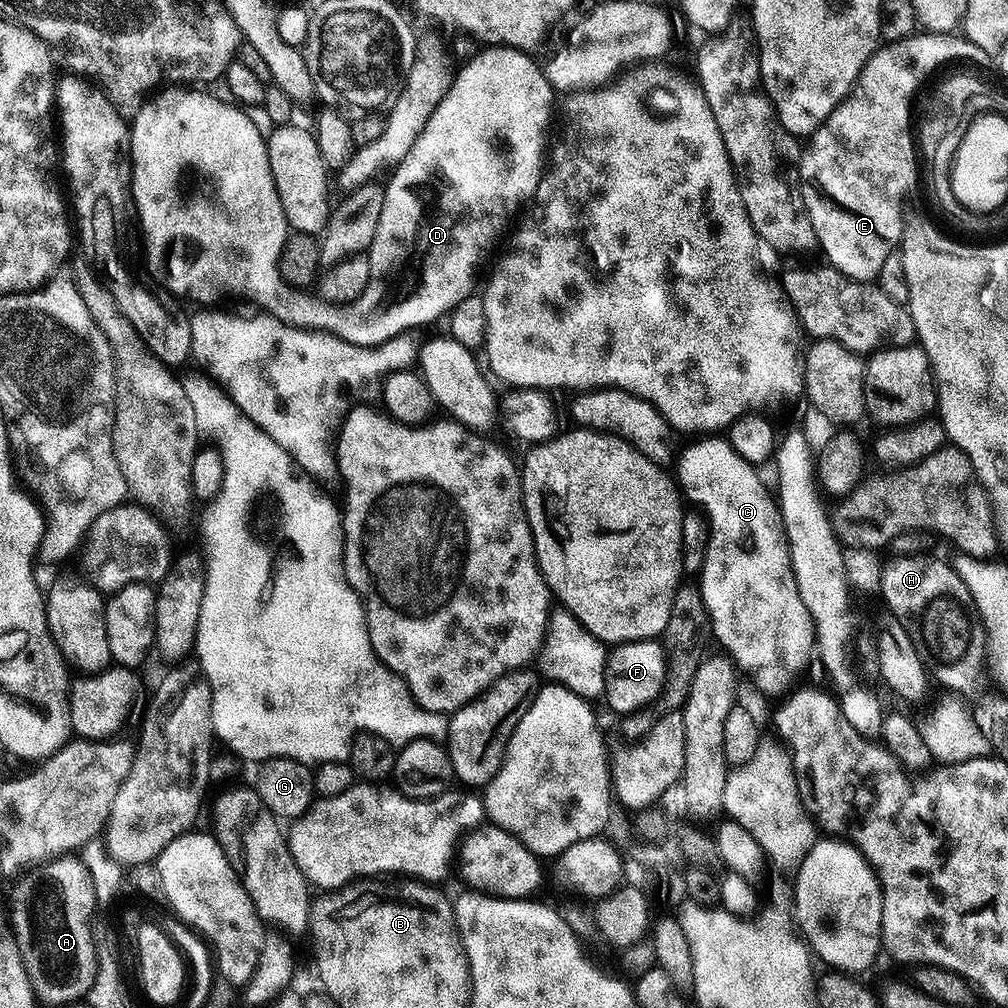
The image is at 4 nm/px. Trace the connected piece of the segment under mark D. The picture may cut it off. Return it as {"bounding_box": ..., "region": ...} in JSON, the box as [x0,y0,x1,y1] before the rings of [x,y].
{"bounding_box":[342,46,552,348],"region":[[[488,46],[480,51],[484,52],[478,53],[473,60],[466,61],[461,68],[459,65],[446,98],[442,98],[442,102],[438,102],[438,110],[430,114],[430,122],[426,122],[422,134],[418,134],[418,142],[410,146],[410,154],[406,154],[406,158],[402,158],[402,162],[387,177],[389,180],[386,180],[385,201],[381,217],[378,218],[377,233],[374,234],[376,244],[388,242],[392,236],[404,236],[408,232],[408,220],[412,219],[408,242],[402,254],[395,260],[387,261],[384,268],[394,268],[394,261],[396,268],[410,264],[422,264],[430,268],[424,270],[424,280],[418,288],[420,298],[416,300],[422,300],[422,294],[430,292],[432,302],[430,306],[422,306],[424,302],[408,302],[388,310],[386,316],[372,314],[374,302],[381,301],[384,292],[382,294],[375,286],[369,287],[359,299],[343,305],[342,335],[346,342],[376,348],[398,334],[412,332],[423,324],[434,323],[439,316],[447,317],[452,308],[458,306],[458,302],[473,295],[472,283],[476,280],[476,267],[479,266],[480,259],[495,246],[508,219],[516,211],[519,213],[522,205],[531,201],[538,190],[538,182],[546,167],[544,131],[552,116],[552,83],[549,82],[545,69],[541,65],[539,68],[529,53],[503,46]]]}

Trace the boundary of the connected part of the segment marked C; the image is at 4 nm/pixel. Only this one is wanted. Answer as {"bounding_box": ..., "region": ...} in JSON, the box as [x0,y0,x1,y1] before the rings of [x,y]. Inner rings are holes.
{"bounding_box":[674,438,816,697],"region":[[[700,438],[697,440],[700,441],[698,441],[697,444],[690,445],[681,456],[679,453],[678,459],[674,464],[674,469],[676,468],[674,476],[678,481],[678,487],[682,493],[683,499],[685,501],[693,500],[693,502],[696,503],[693,505],[704,513],[708,521],[708,549],[706,550],[704,566],[698,573],[698,587],[704,599],[706,610],[708,611],[711,635],[712,632],[716,635],[717,642],[725,648],[721,649],[727,653],[732,663],[736,665],[737,669],[739,669],[743,675],[745,672],[745,674],[756,683],[758,691],[765,692],[768,696],[781,695],[780,697],[783,697],[785,693],[797,683],[795,680],[807,670],[808,663],[814,660],[814,653],[816,650],[816,627],[812,625],[812,615],[810,614],[810,610],[806,610],[806,602],[802,602],[802,594],[798,594],[798,586],[794,578],[792,559],[790,558],[790,550],[788,549],[788,540],[784,536],[784,525],[780,522],[780,505],[777,497],[773,495],[773,493],[771,496],[771,494],[768,493],[767,486],[760,481],[760,476],[756,473],[759,471],[757,471],[753,464],[746,462],[746,458],[742,458],[742,454],[738,454],[738,450],[734,450],[734,446],[730,446],[727,439]]]}

